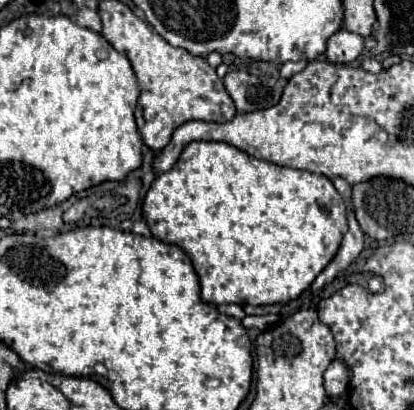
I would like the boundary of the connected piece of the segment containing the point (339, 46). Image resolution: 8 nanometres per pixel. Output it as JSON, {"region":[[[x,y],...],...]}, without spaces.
{"region":[[[342,28],[328,40],[326,56],[334,64],[350,64],[350,62],[354,62],[360,56],[362,50],[364,50],[362,36]]]}

